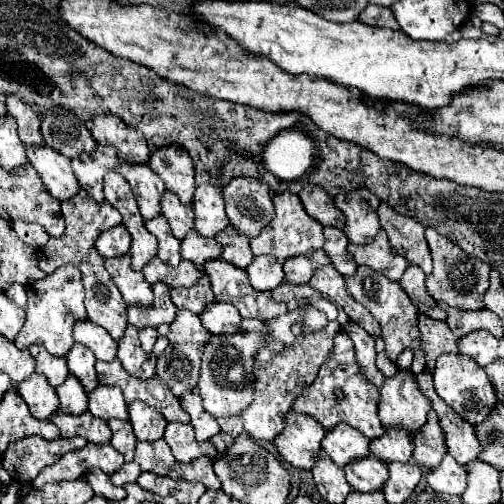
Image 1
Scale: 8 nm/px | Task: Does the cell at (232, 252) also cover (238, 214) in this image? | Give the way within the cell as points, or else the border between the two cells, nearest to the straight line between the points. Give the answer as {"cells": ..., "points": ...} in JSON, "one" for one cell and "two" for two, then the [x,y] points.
{"cells":"two","points":[[228,224],[231,224],[235,228],[235,231],[238,231],[239,235],[248,237],[250,240]]}

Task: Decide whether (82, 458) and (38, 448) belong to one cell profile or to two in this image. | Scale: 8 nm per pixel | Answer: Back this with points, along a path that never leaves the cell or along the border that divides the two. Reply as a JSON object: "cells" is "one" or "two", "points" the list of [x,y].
{"cells":"two","points":[[31,486],[37,475],[45,467],[53,466],[63,455],[66,455],[69,451],[82,449],[88,442]]}

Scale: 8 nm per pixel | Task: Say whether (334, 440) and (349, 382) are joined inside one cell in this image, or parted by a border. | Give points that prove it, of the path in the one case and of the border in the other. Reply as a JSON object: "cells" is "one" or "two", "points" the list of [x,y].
{"cells":"two","points":[[326,432],[333,431],[337,425],[345,422],[356,430],[361,431],[365,437],[371,440]]}

